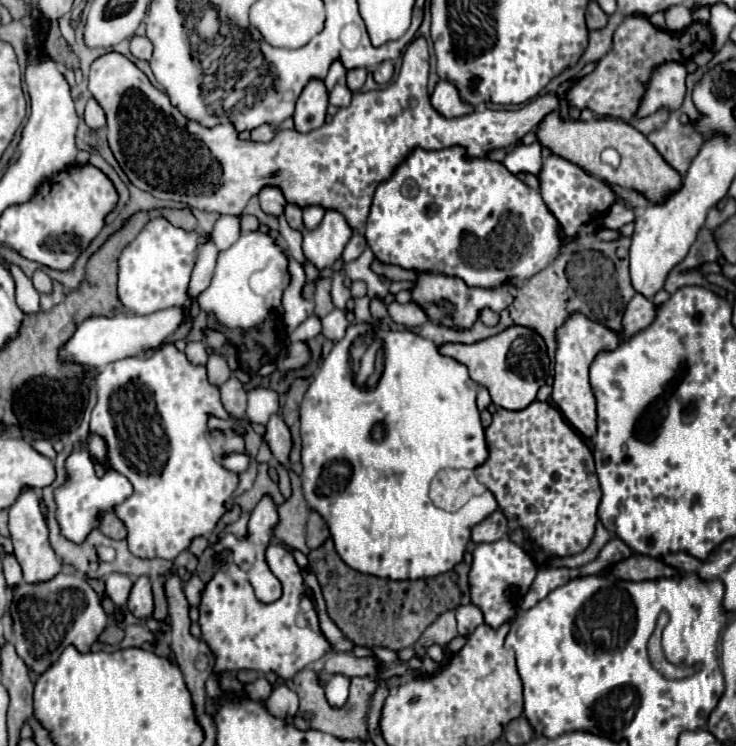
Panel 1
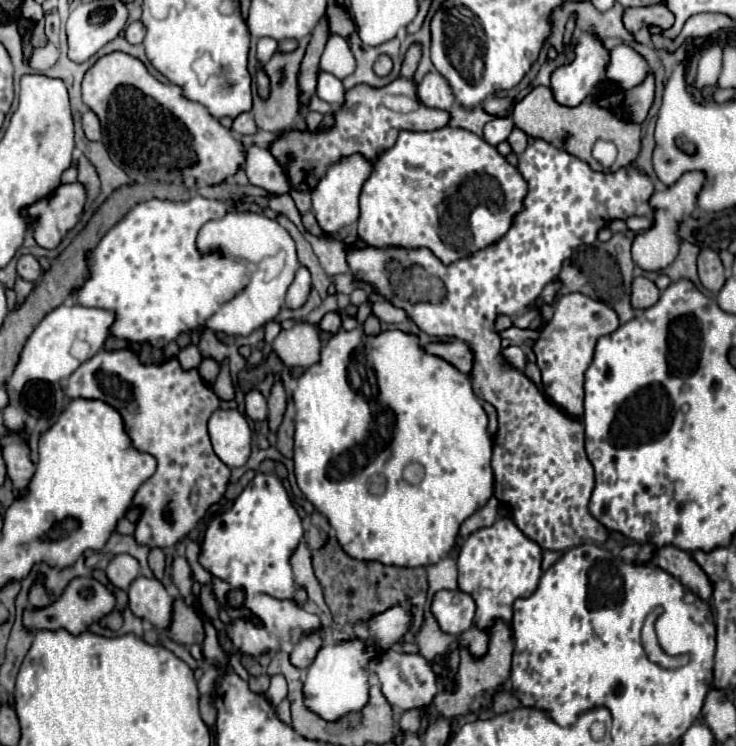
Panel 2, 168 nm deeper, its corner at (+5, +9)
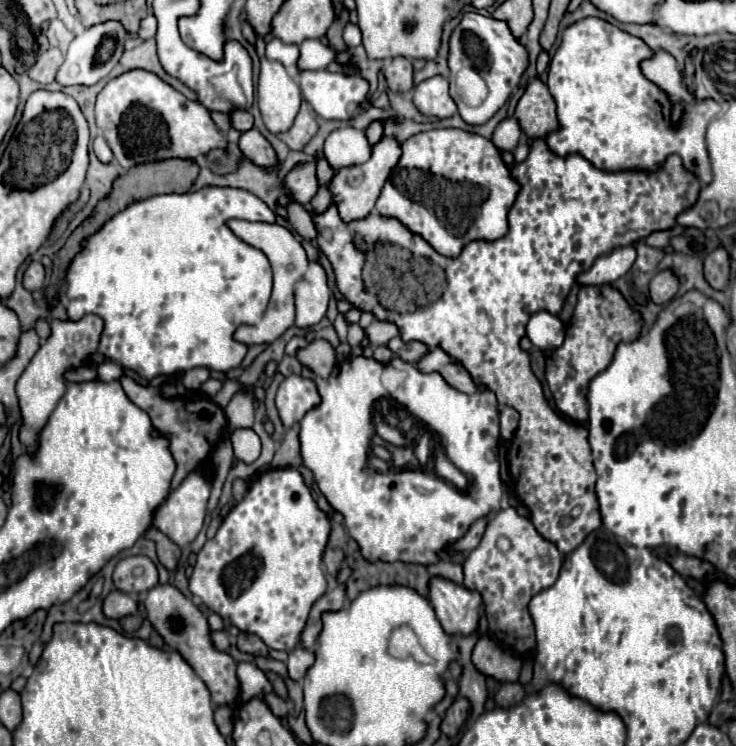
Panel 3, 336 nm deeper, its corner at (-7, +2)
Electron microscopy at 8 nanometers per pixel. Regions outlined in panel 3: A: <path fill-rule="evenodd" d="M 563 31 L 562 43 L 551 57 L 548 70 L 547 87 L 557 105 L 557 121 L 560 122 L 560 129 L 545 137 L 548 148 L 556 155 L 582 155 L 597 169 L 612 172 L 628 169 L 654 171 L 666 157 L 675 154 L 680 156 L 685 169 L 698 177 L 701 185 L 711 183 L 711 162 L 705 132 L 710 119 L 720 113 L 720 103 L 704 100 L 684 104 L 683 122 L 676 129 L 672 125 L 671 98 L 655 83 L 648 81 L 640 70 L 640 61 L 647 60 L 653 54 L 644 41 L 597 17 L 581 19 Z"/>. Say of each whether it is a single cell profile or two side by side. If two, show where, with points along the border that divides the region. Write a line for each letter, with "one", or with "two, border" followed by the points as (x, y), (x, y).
A: one

